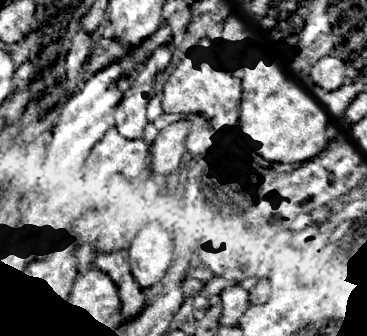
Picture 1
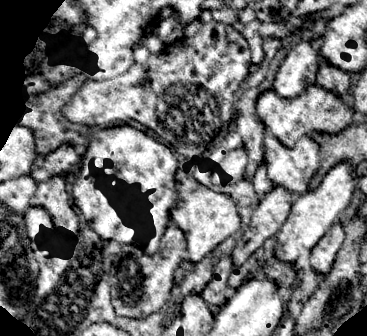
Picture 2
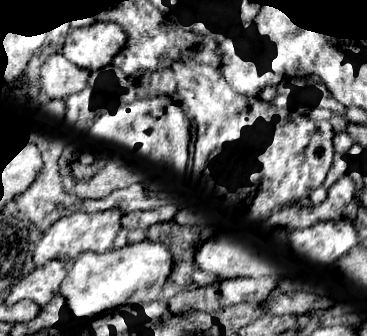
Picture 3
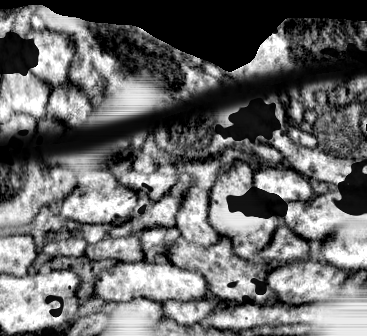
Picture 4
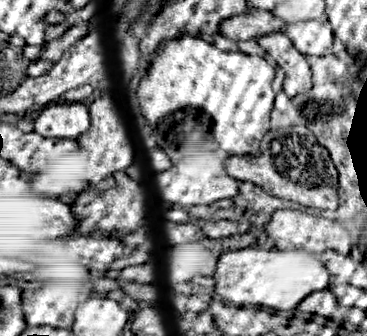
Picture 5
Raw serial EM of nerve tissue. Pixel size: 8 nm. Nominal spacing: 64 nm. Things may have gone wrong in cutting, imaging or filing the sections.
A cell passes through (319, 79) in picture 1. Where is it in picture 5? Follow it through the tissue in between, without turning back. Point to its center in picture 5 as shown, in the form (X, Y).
(313, 38)

